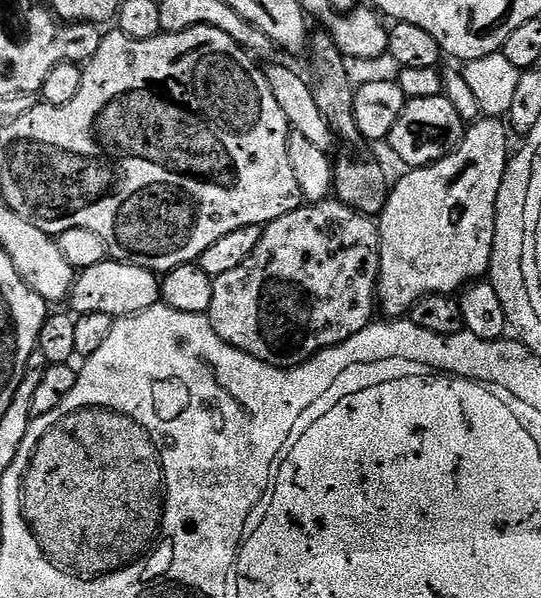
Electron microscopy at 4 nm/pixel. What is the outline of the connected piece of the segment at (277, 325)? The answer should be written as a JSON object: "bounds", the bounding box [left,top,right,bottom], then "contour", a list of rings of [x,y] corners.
{"bounds":[208,199,379,369],"contour":[[[337,199],[304,203],[296,211],[292,211],[288,215],[280,215],[280,219],[266,224],[260,243],[256,243],[256,251],[252,251],[252,255],[248,255],[248,259],[244,259],[244,263],[240,263],[240,267],[235,267],[234,270],[227,271],[225,275],[214,278],[212,307],[208,316],[216,335],[220,335],[220,339],[224,339],[224,343],[228,343],[264,363],[275,365],[277,369],[294,369],[297,365],[303,365],[305,361],[316,356],[317,353],[321,353],[323,349],[331,349],[333,345],[339,345],[352,339],[352,335],[364,331],[375,320],[374,309],[376,313],[379,263],[378,227],[375,218],[367,217],[365,213],[358,213]]]}

